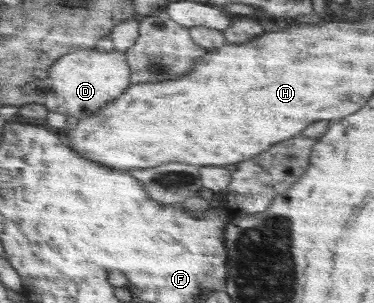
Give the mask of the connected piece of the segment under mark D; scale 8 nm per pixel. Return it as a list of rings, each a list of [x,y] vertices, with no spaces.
[[[78,49],[58,58],[48,70],[47,84],[42,85],[44,106],[50,112],[64,114],[76,119],[90,117],[98,109],[120,97],[130,86],[130,71],[124,52],[96,49]]]

